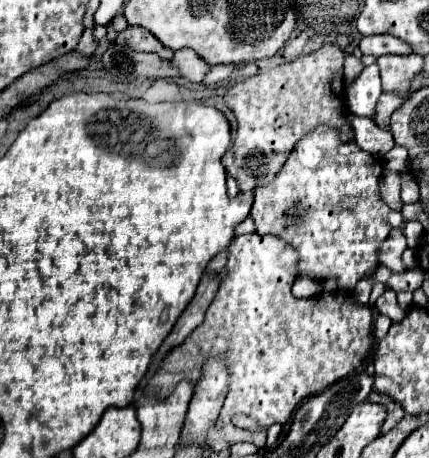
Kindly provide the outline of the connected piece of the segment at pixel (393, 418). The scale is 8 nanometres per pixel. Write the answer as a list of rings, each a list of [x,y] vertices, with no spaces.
[[[371,391],[370,395],[367,398],[367,401],[377,402],[385,405],[385,409],[387,409],[387,417],[385,417],[385,423],[383,423],[383,429],[381,429],[383,433],[391,431],[391,429],[393,429],[393,427],[399,423],[399,419],[405,415],[403,407],[401,407],[397,401],[389,399],[387,395],[381,395],[381,393]]]

